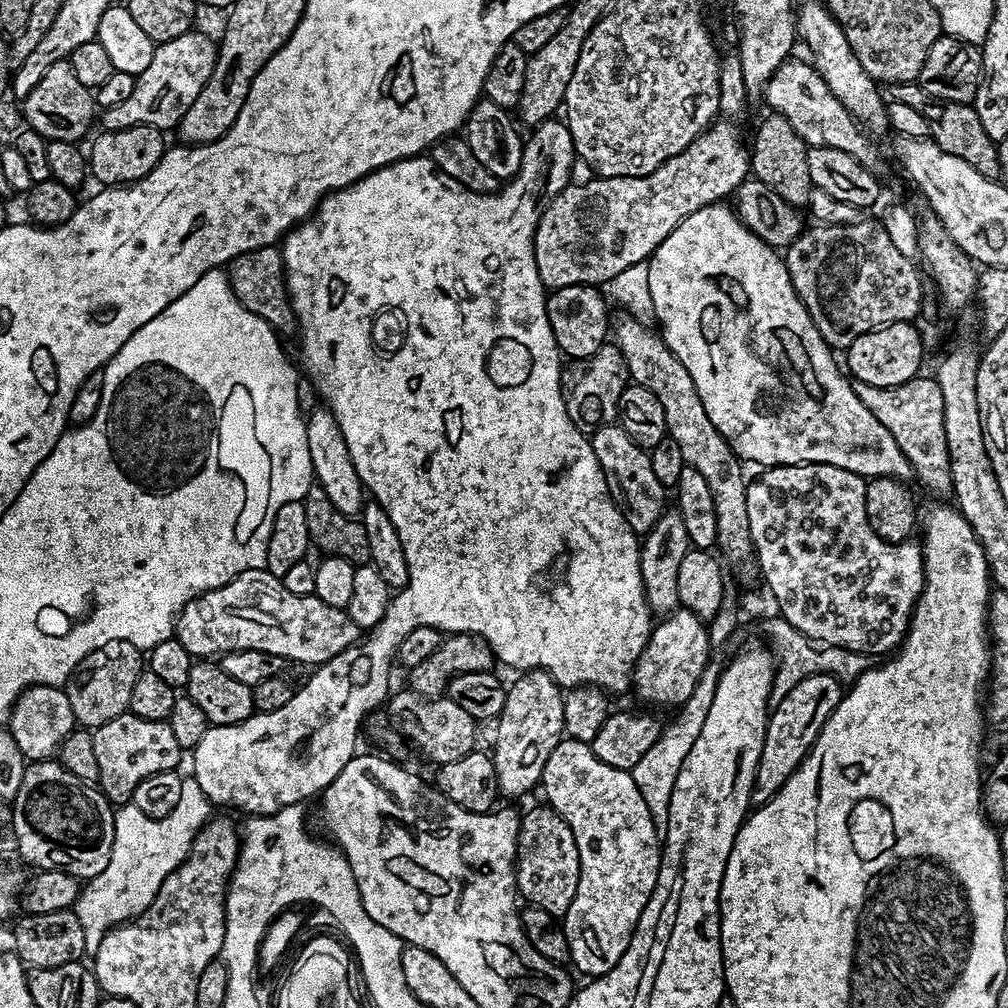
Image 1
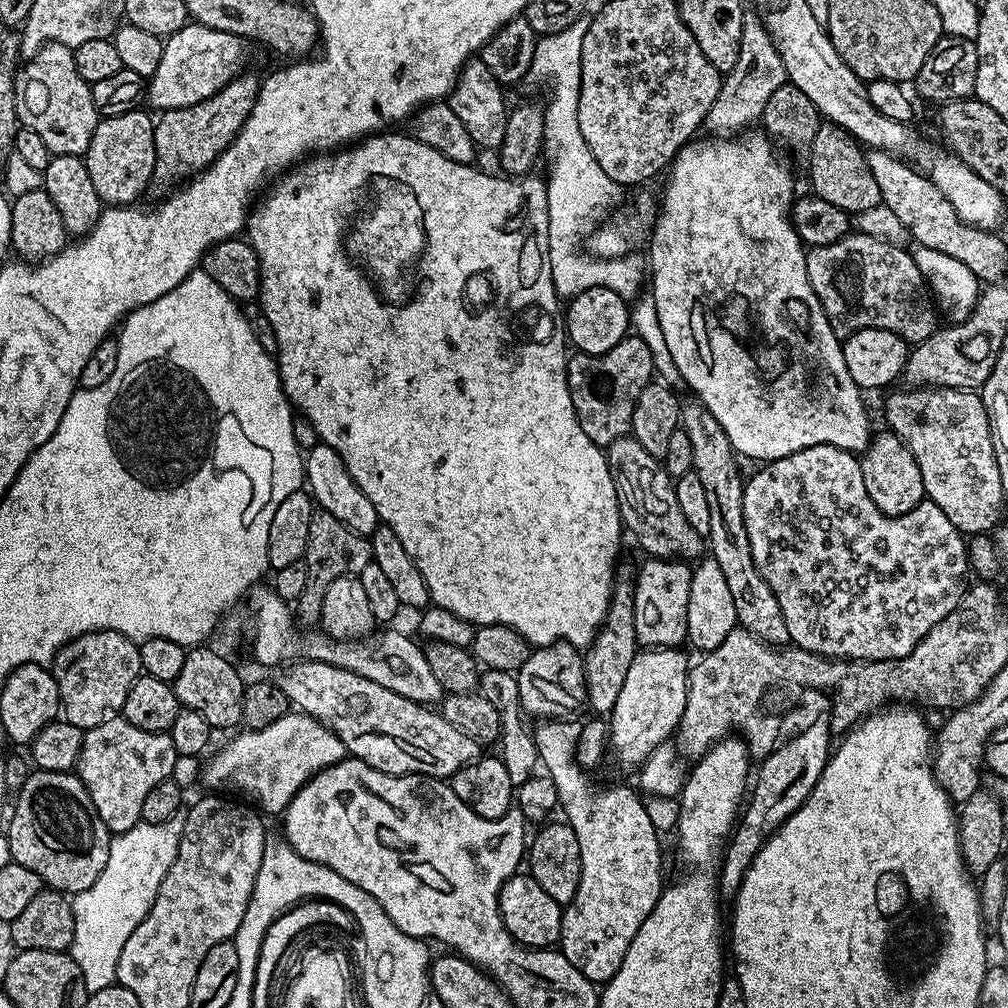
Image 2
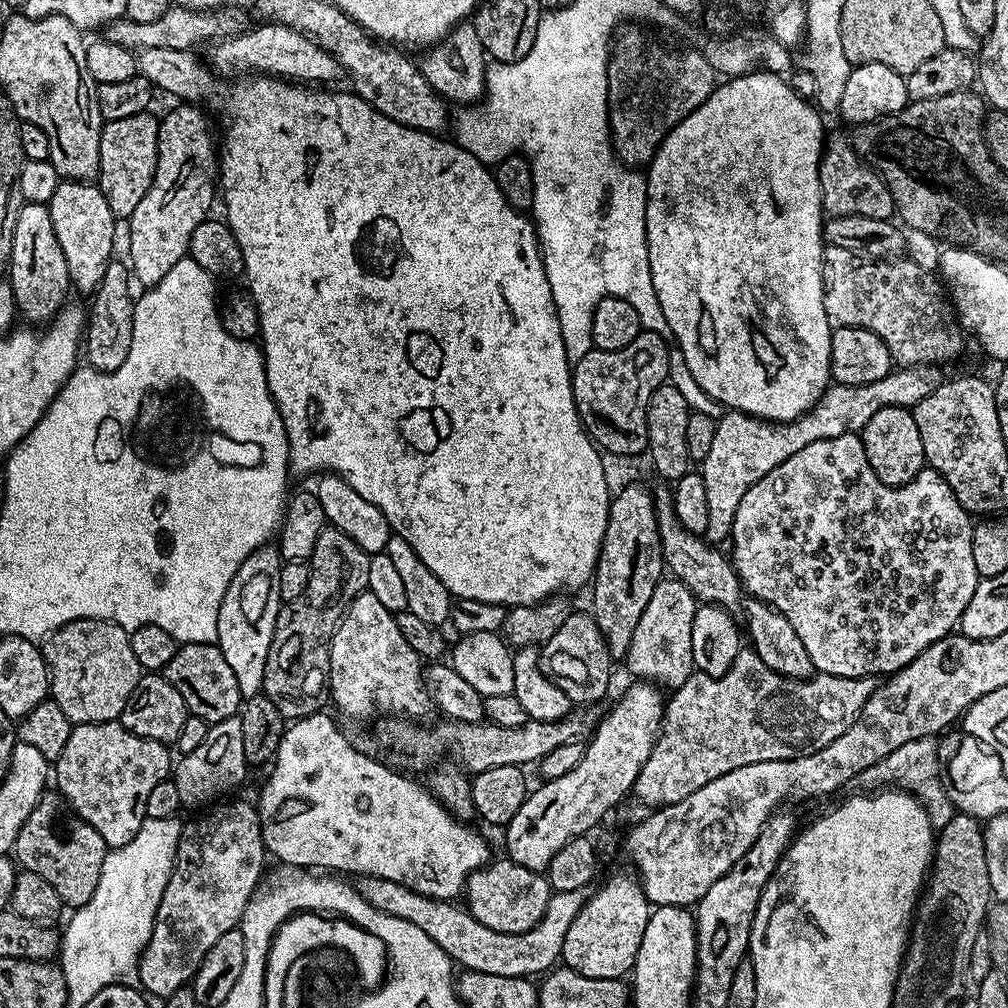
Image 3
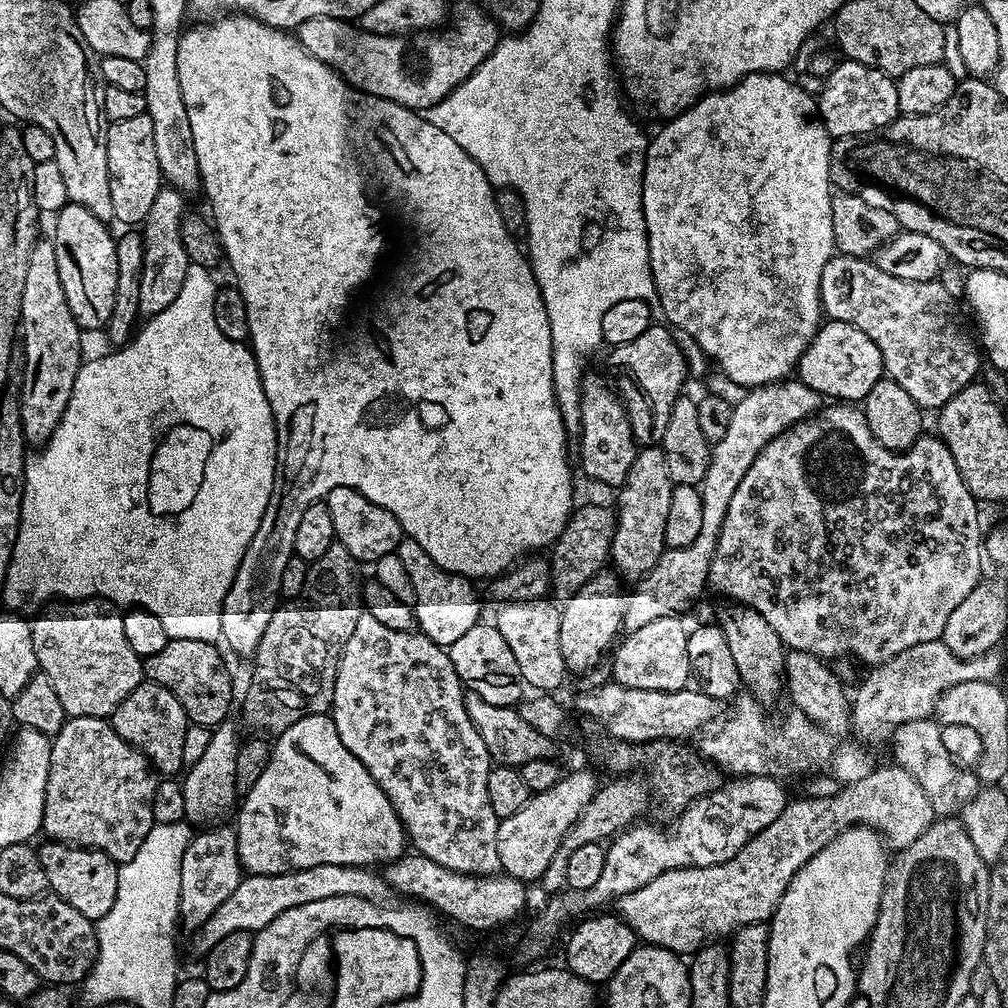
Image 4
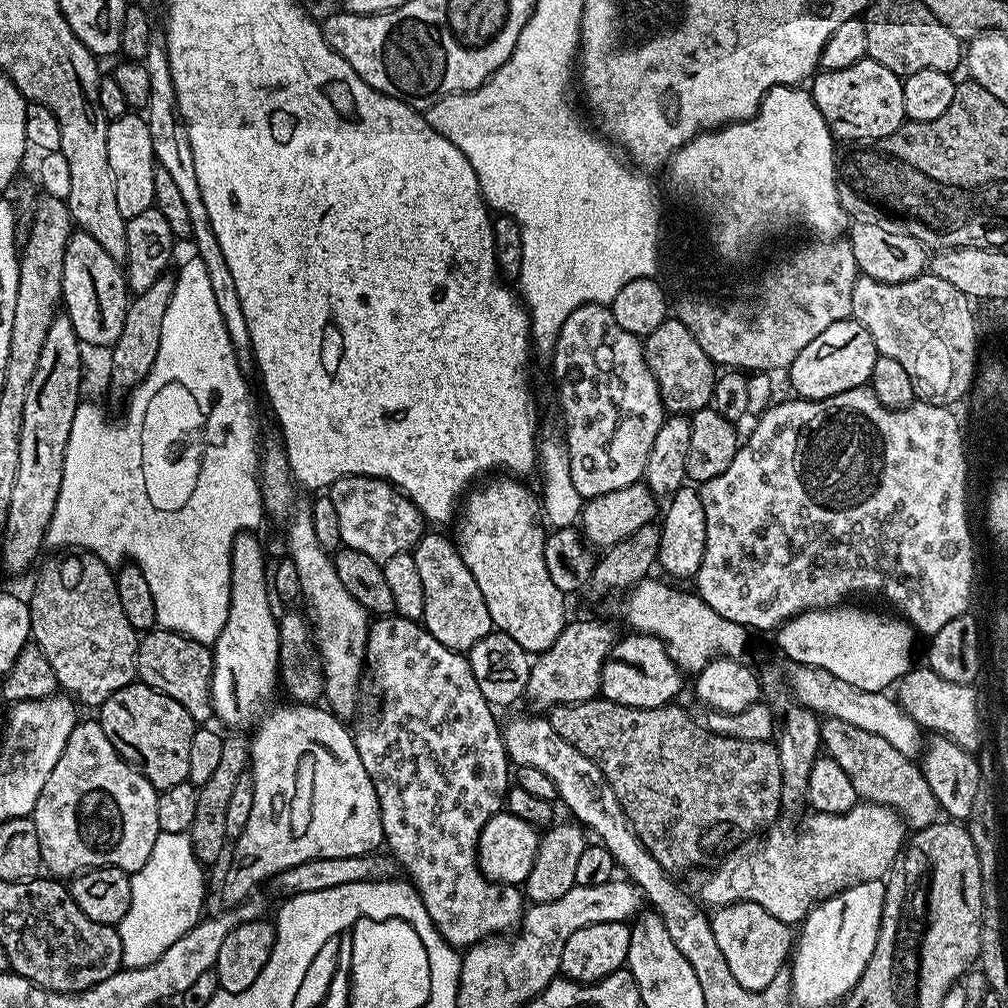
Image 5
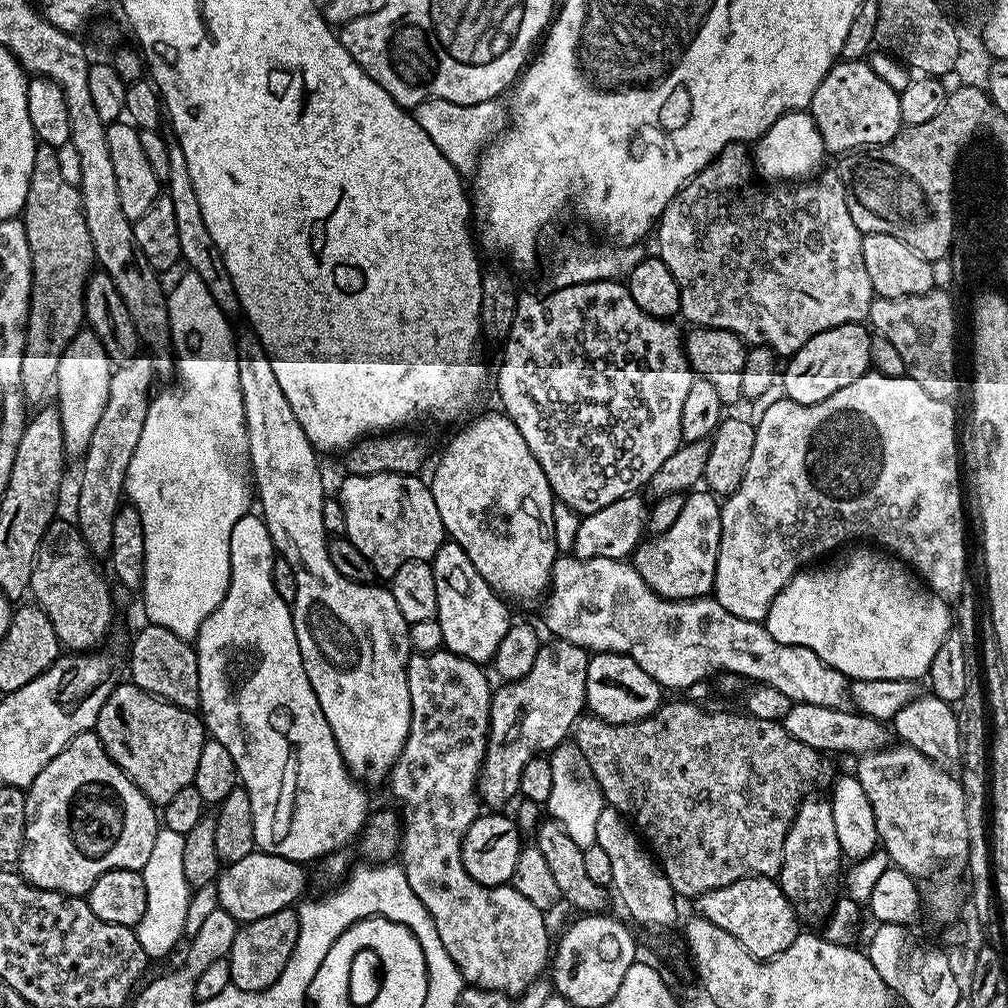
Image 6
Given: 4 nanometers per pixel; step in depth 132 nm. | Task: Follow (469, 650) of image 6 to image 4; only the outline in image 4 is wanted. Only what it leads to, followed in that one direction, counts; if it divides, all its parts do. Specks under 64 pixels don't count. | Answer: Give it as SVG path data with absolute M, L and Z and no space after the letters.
M401 539L398 555L402 558L402 566L406 566L406 574L410 574L410 582L414 586L414 611L419 631L435 644L449 646L478 623L481 619L480 600L472 589L475 588L473 581L466 576L439 568L430 558L430 554L426 554L426 550L422 550L422 546L418 546L418 542L413 540Z

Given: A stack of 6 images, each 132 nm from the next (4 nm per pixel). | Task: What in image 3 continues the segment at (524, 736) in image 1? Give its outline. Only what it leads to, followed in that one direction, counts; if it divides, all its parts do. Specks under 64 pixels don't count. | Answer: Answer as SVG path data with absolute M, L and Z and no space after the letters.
M573 611L566 621L562 622L554 637L541 645L539 654L539 668L574 704L596 702L605 696L614 661L591 613Z

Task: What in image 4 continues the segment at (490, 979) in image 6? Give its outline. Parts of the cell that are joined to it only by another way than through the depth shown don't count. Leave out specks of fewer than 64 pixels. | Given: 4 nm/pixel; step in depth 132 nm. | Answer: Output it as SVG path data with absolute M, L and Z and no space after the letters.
M361 611L358 626L354 626L354 634L350 634L350 642L346 642L340 655L330 715L338 730L338 738L342 738L342 746L346 746L346 750L350 750L350 754L354 754L354 758L358 758L358 762L362 762L369 774L376 779L402 822L407 843L411 847L413 844L416 847L413 849L419 855L430 858L430 862L438 862L438 866L446 866L446 870L454 870L458 874L494 876L501 871L498 858L498 826L501 817L494 814L490 806L490 793L486 790L486 782L492 773L494 761L486 750L486 742L482 742L482 734L478 734L474 722L470 722L470 714L464 701L465 691L464 684L455 672L454 663L441 645L435 644L419 630L410 632L390 630L390 626L382 626L382 622L377 622L369 612Z

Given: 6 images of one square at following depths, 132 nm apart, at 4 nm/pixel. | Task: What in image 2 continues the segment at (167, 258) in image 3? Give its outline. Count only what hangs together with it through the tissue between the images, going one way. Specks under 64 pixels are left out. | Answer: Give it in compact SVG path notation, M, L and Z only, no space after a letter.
M241 71L229 84L222 86L218 94L202 102L194 102L194 106L171 108L168 112L159 113L154 130L156 161L151 183L153 189L157 188L163 194L171 193L197 172L205 172L231 146L250 110L254 110L256 95L260 92L261 77L248 71Z

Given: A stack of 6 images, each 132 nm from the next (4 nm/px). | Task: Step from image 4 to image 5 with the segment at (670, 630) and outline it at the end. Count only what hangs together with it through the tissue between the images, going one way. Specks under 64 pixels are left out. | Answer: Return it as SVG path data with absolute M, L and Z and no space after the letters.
M628 634L625 640L624 637L617 639L608 661L602 666L599 695L605 700L631 708L663 708L677 699L676 695L680 692L680 676L682 677L681 669L676 667L662 641L653 636Z

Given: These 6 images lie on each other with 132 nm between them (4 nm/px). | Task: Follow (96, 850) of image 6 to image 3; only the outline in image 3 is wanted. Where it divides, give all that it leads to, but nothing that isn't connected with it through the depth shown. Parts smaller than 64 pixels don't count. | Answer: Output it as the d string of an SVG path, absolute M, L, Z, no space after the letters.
M119 722L77 724L62 754L54 761L54 784L60 795L67 800L69 808L90 826L94 826L94 830L102 834L109 849L114 849L126 846L126 842L138 834L146 818L146 797L150 795L150 790L154 790L154 786L158 786L158 782L169 779L173 767L173 753L165 745L150 738L138 738L138 734L130 734L130 730L126 730Z

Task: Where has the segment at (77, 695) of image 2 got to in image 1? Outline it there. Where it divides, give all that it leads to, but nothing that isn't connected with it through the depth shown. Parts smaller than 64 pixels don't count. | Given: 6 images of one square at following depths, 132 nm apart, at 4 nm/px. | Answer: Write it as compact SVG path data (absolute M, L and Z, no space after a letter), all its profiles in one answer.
M125 640L106 642L106 646L98 646L98 650L86 654L86 658L82 658L66 685L70 706L74 706L77 725L95 730L106 722L125 715L128 712L130 694L134 691L134 682L141 671L141 649Z

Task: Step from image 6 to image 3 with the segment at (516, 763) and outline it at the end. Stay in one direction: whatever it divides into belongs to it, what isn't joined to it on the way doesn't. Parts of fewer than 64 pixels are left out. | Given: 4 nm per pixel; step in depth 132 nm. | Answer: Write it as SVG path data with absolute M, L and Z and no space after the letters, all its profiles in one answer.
M900 366L888 372L886 378L882 378L878 382L869 384L832 382L829 383L828 389L821 394L812 409L799 416L798 419L787 422L769 422L760 420L757 416L748 416L745 412L725 411L716 420L710 454L706 454L706 458L702 461L702 475L706 482L706 503L710 518L706 533L708 543L720 546L723 545L723 540L725 543L731 537L734 514L738 514L738 502L742 502L742 498L746 498L746 490L750 490L750 486L754 486L754 482L766 478L766 474L770 474L770 470L782 466L782 462L786 462L786 458L798 454L798 450L806 450L806 446L810 446L810 442L838 438L847 432L857 434L863 432L866 422L870 422L870 418L874 418L874 414L878 414L878 410L882 410L886 406L898 406L909 410L915 408L918 402L922 402L922 398L926 398L940 385L942 382L940 372L941 369L936 366Z

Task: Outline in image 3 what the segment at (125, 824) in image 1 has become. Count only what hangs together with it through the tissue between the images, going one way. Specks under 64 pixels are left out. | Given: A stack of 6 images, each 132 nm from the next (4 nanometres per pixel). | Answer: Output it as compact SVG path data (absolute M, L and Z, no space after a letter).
M175 816L170 818L147 818L142 822L138 834L126 842L126 846L108 851L102 862L102 874L98 878L98 890L94 898L71 913L68 925L62 928L61 948L58 953L58 966L64 972L67 990L71 999L83 1002L94 998L98 990L111 984L131 985L137 979L140 955L150 942L154 930L154 918L158 914L158 902L170 882L170 874L176 857L176 847L180 841L182 824Z

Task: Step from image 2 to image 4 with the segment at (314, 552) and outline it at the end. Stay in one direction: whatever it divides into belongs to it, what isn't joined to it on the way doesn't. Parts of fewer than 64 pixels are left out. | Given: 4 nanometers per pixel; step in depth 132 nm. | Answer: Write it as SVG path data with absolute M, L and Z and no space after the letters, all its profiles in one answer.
M333 542L322 558L309 563L304 589L281 603L270 618L270 626L266 626L266 634L262 634L262 642L258 642L251 661L252 681L244 696L244 720L253 728L253 733L275 738L294 726L294 722L307 716L327 713L331 709L340 655L346 642L350 642L350 634L354 634L354 626L358 626L362 611L362 575L356 568L359 568L358 561L350 554L350 550Z

